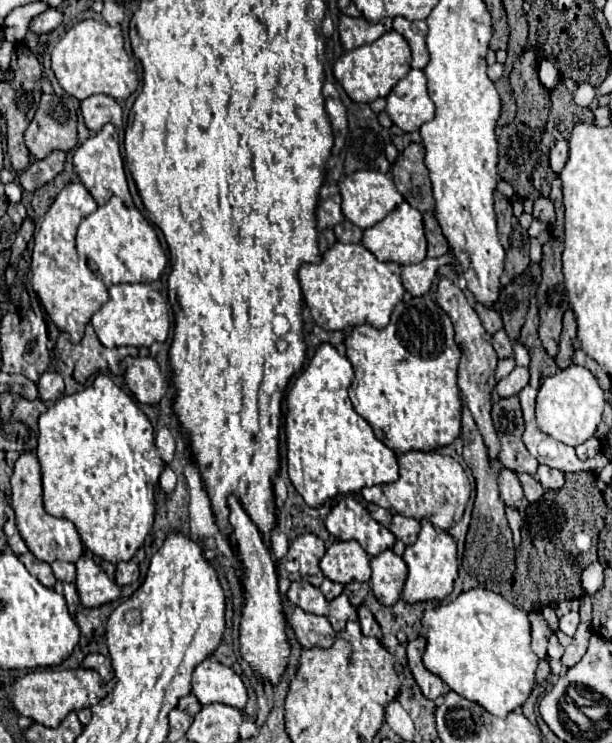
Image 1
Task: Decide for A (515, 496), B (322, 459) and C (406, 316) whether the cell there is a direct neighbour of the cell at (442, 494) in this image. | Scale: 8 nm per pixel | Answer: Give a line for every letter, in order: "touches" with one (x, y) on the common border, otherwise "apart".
A: apart
B: touches (385, 483)
C: touches (418, 450)

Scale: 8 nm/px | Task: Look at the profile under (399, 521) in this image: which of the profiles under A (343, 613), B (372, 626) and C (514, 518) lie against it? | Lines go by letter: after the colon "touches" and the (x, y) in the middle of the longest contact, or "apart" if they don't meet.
A: apart
B: apart
C: apart

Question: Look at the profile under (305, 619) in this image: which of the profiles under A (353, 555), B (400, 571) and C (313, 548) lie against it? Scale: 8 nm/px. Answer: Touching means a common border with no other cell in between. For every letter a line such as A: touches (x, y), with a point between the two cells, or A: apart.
A: apart
B: apart
C: apart

